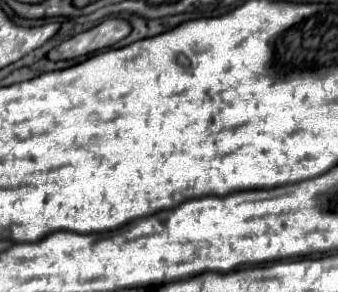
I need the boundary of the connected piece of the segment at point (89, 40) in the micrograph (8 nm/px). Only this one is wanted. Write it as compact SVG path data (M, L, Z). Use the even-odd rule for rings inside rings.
M113 16L113 18L99 22L97 26L89 28L89 30L61 42L47 56L51 60L69 60L69 58L77 58L77 56L87 56L97 50L111 48L113 44L117 44L119 40L129 36L129 32L131 32L131 24L123 18Z

